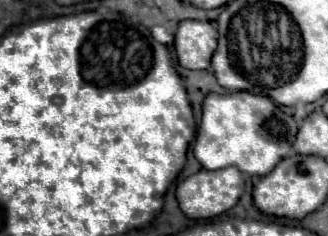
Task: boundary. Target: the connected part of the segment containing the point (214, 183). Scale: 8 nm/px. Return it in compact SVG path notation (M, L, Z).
M222 168L218 172L200 170L178 184L176 200L178 200L180 210L188 218L198 220L198 218L212 218L230 210L232 206L236 206L242 192L244 192L244 178L242 178L242 172L238 172L238 168Z

